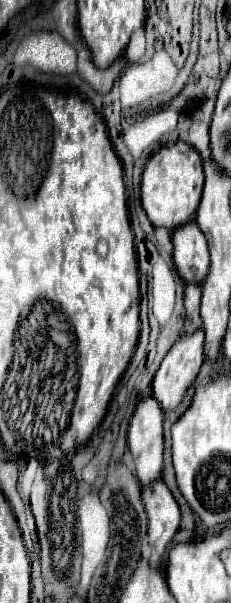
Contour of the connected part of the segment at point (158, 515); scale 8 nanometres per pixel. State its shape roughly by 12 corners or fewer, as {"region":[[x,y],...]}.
{"region":[[165,482],[143,486],[149,564],[161,568],[179,530],[179,504]]}

